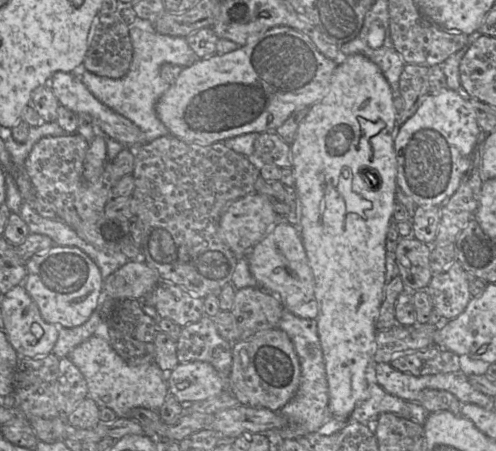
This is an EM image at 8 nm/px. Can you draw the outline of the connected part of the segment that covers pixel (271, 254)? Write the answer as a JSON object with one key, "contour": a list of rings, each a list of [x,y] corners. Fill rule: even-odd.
{"contour":[[[280,220],[247,254],[249,269],[261,289],[275,295],[283,308],[303,319],[316,319],[319,313],[315,281],[299,230]]]}

